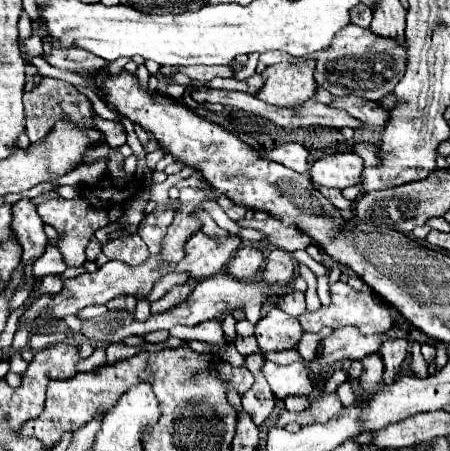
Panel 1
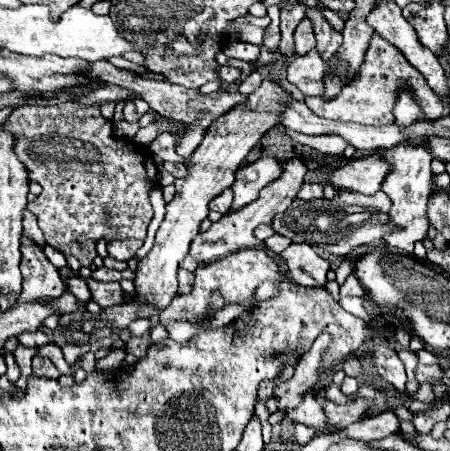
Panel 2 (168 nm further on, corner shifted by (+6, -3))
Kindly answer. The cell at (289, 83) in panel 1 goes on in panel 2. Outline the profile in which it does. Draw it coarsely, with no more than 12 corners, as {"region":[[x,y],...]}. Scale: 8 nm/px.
{"region":[[264,79],[210,125],[174,181],[152,251],[138,263],[138,301],[158,309],[178,289],[208,203],[290,95]]}

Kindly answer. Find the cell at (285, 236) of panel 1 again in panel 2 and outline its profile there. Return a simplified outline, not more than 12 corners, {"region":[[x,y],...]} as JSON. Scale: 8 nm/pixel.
{"region":[[384,191],[296,199],[272,229],[334,255],[388,231]]}

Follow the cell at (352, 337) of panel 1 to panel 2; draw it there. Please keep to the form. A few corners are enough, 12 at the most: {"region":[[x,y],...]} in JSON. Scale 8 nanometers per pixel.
{"region":[[322,333],[298,361],[294,375],[272,389],[280,413],[298,407],[304,393],[318,385]]}

